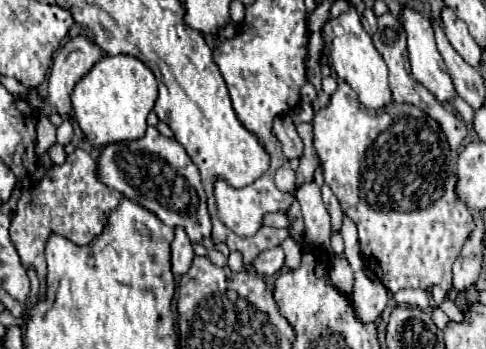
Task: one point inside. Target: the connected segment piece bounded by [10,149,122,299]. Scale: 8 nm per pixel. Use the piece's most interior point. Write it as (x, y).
(70, 199)

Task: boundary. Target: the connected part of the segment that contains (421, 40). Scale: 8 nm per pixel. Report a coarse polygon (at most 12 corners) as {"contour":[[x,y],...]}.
{"contour":[[402,11],[414,79],[440,103],[456,87],[436,49],[432,23]]}

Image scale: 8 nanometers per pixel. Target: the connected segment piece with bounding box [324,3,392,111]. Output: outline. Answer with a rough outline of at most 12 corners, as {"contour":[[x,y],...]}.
{"contour":[[356,7],[324,27],[332,69],[364,107],[392,103],[388,67]]}

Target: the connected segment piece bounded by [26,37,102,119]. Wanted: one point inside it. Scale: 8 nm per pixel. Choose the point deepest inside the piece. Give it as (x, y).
(76, 58)

